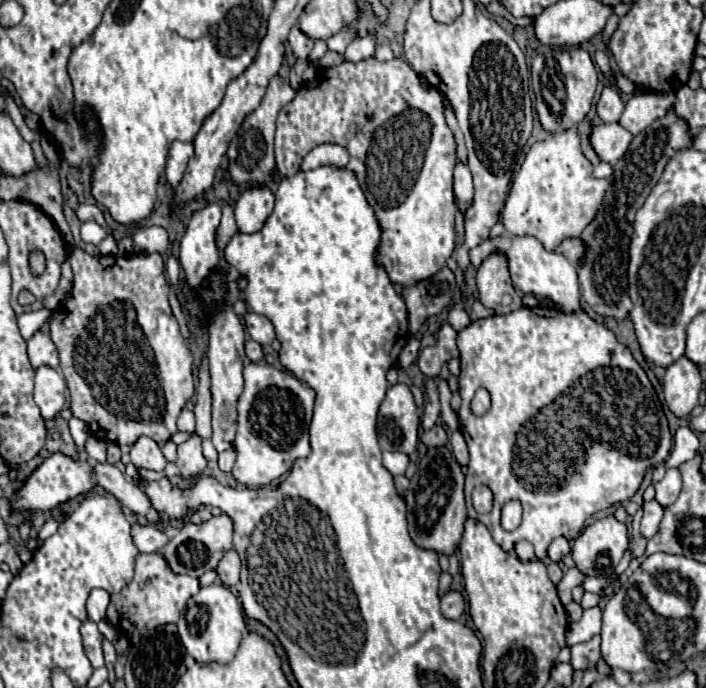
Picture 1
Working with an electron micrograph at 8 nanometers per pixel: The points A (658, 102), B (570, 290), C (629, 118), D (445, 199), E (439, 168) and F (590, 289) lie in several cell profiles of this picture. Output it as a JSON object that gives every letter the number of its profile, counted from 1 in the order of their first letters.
{"A":1,"B":2,"C":1,"D":3,"E":3,"F":4}

